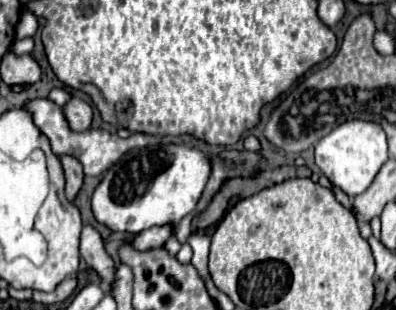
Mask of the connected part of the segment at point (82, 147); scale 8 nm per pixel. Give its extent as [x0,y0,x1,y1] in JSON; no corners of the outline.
[26,99,156,175]

